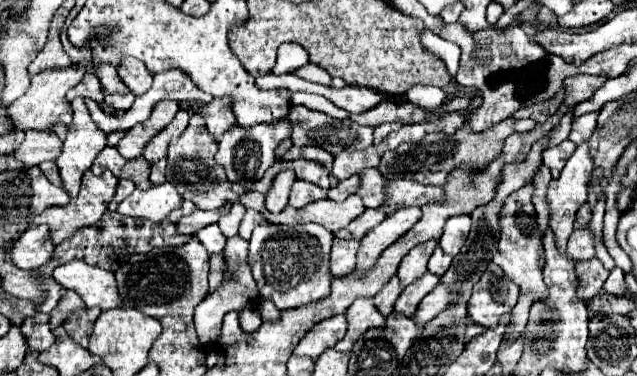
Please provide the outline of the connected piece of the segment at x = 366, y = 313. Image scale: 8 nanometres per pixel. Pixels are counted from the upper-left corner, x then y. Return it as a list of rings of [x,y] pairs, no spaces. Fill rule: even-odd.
[[[355,300],[347,308],[345,318],[347,318],[347,334],[341,342],[335,344],[335,350],[339,352],[349,352],[361,334],[365,334],[373,326],[385,324],[385,316],[373,306],[371,300]]]

